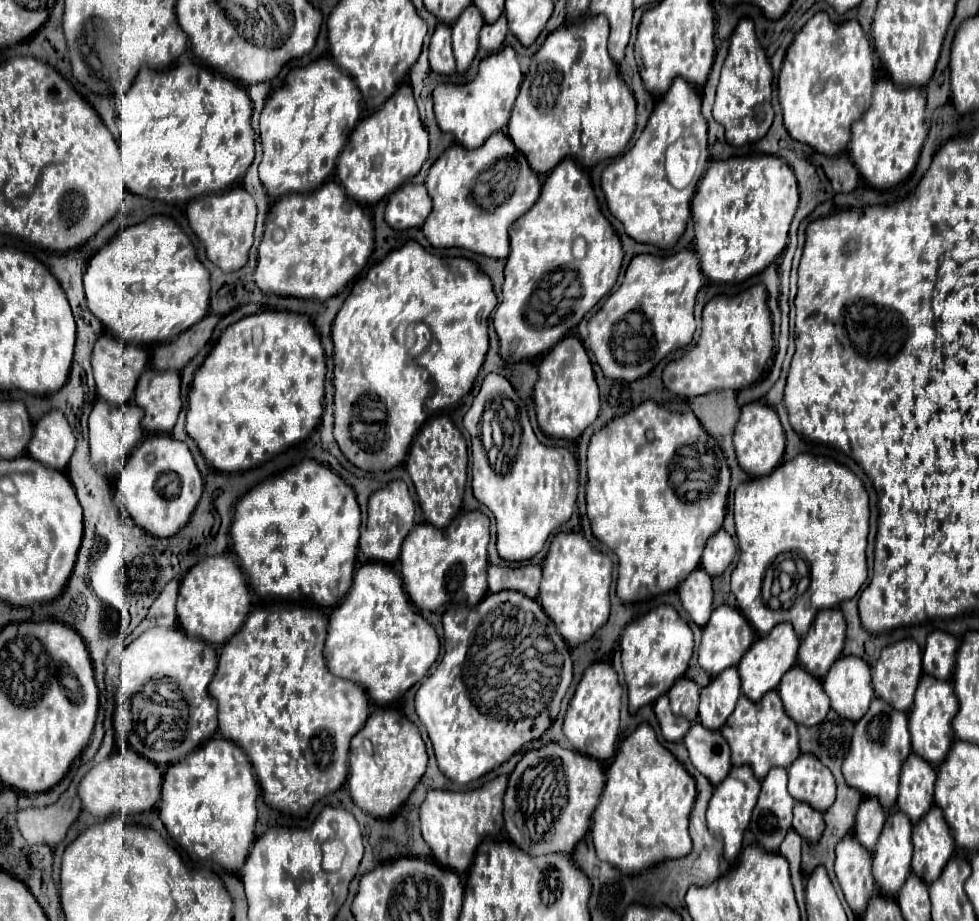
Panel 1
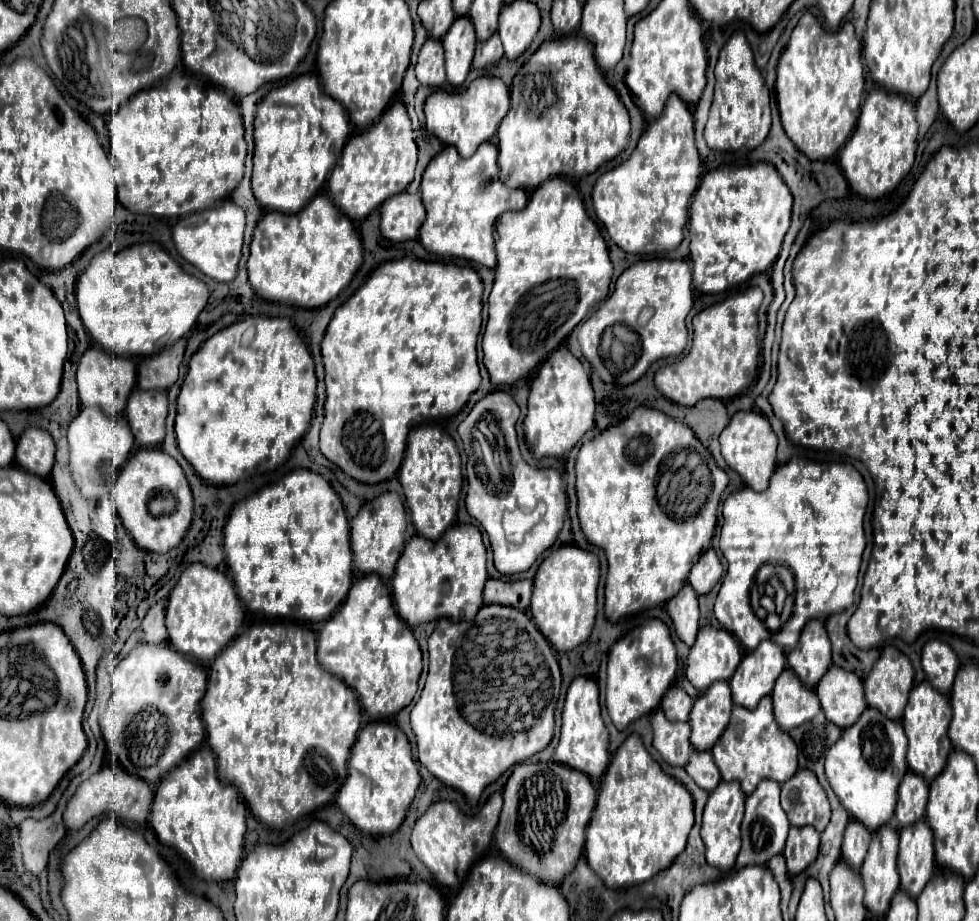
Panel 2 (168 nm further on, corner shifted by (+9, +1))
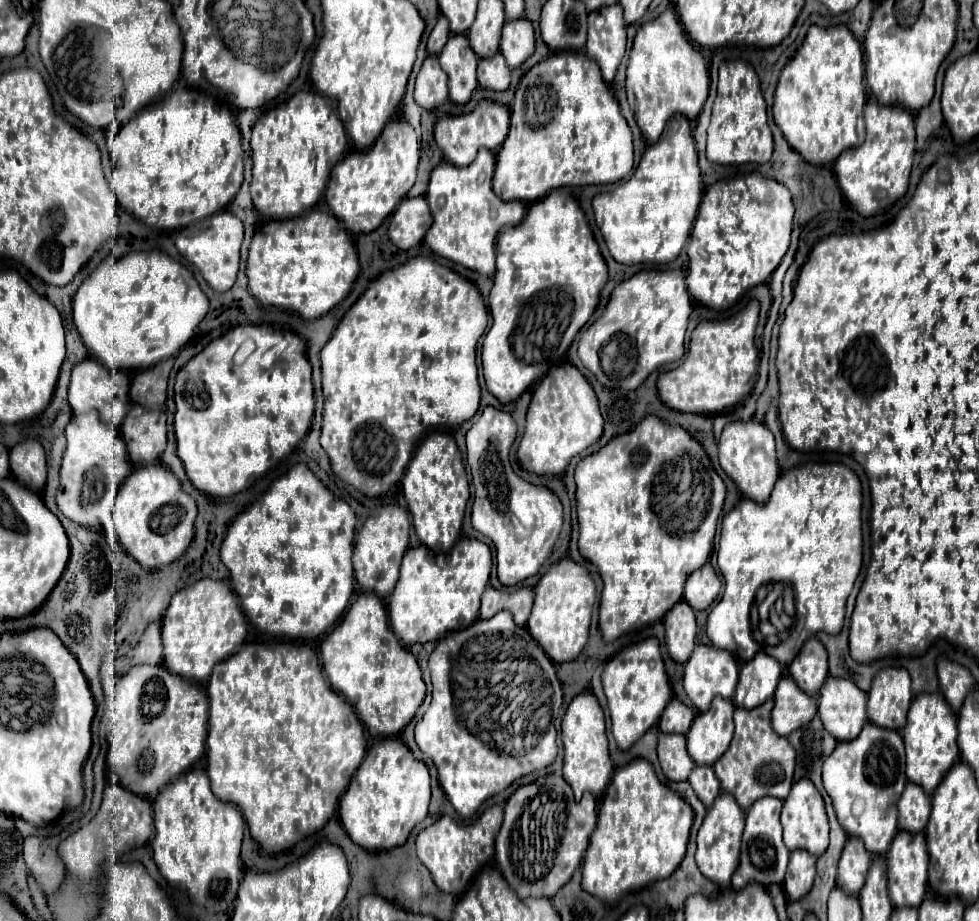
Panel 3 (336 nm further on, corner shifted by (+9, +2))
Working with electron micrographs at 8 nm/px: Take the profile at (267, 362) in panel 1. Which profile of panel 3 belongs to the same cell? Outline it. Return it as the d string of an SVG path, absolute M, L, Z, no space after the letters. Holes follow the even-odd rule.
M265 324L237 326L179 370L175 406L177 456L191 484L209 496L239 494L251 476L273 468L309 432L315 398L305 342L289 330ZM245 340L253 340L257 348L245 364L235 366L233 356Z

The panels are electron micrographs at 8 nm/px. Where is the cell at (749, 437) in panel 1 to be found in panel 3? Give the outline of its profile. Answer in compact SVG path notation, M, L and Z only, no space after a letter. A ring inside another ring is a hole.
M755 420L727 424L719 440L719 462L723 472L737 484L743 496L757 504L767 504L771 490L779 478L779 464L775 456L775 438L765 424Z

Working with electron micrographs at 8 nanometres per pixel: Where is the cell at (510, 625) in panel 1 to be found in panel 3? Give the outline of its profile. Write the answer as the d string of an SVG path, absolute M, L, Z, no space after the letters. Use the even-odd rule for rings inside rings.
M497 612L489 620L477 620L473 626L445 636L429 656L433 682L433 700L423 720L415 726L415 742L437 766L439 784L463 818L473 816L479 806L503 792L517 778L543 770L555 762L557 732L553 720L563 704L561 684L553 662L545 656L527 628L517 628L509 612Z

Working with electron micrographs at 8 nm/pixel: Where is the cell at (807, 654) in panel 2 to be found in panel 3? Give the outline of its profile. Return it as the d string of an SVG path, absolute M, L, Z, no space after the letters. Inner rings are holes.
M817 638L801 648L797 660L789 666L789 674L805 694L817 696L827 678L827 652Z

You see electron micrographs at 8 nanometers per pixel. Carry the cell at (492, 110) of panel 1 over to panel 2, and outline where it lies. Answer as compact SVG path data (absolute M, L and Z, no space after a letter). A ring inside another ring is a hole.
M495 75L477 77L463 93L435 91L425 101L427 129L443 143L457 147L461 157L471 157L481 143L489 141L495 135L507 111L509 111L509 89L501 81L501 77Z

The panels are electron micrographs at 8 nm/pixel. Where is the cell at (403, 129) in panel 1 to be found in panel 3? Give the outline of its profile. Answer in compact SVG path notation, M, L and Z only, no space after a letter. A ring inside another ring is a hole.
M391 120L369 152L351 152L333 168L325 192L331 214L337 216L351 234L369 234L377 230L415 184L417 162L419 146L413 126L403 120Z

